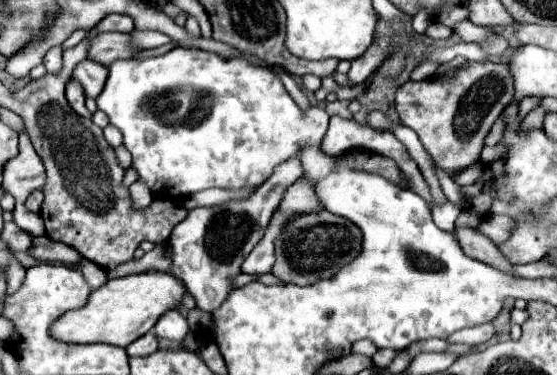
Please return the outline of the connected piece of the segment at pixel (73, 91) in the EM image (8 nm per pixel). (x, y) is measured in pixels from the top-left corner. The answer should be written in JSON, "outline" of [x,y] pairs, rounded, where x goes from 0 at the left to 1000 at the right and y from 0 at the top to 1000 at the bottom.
{"outline":[[[124,211],[124,221],[120,221],[120,269],[124,269],[124,280],[131,285],[135,301],[142,301],[145,312],[163,312],[163,301],[153,285],[149,232],[135,211]]]}

